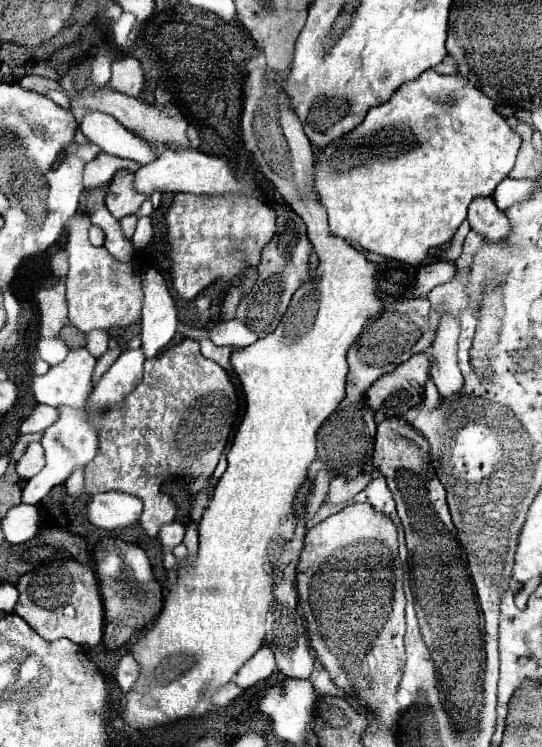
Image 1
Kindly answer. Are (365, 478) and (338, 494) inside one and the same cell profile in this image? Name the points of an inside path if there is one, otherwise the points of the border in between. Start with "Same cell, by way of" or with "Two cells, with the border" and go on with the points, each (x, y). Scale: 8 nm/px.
Same cell, by way of (352, 492)

